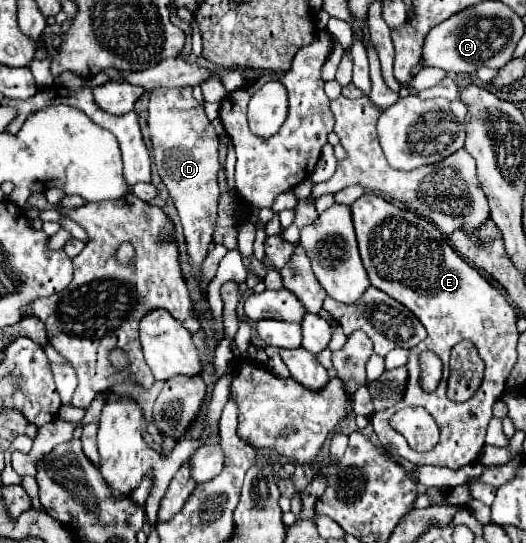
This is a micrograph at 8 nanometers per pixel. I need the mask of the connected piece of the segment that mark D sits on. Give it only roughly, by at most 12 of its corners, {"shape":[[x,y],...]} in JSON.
{"shape":[[190,87],[150,91],[148,133],[198,279],[218,139]]}

